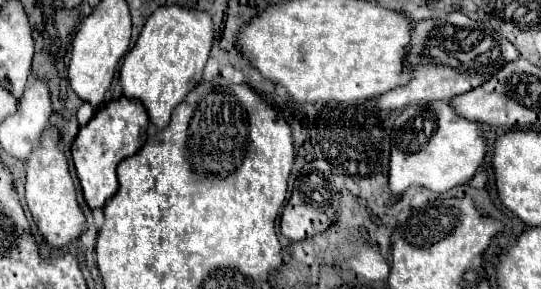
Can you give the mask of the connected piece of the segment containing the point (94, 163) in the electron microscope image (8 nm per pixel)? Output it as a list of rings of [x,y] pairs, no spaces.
[[[131,97],[111,99],[103,107],[95,111],[91,121],[83,125],[73,141],[71,155],[77,169],[77,177],[85,195],[85,201],[91,209],[103,207],[107,199],[111,199],[117,191],[117,165],[137,153],[147,139],[149,117],[145,119],[145,109],[139,101],[131,101]]]

